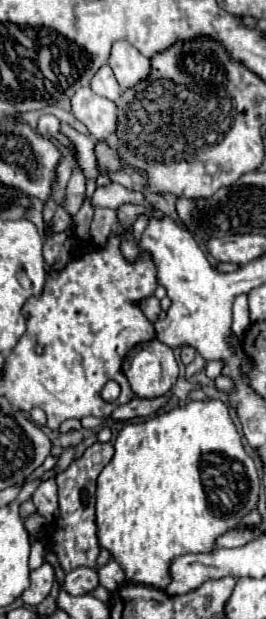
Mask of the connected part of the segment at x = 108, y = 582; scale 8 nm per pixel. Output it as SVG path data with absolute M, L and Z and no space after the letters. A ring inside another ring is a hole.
M110 561L108 565L99 567L96 569L99 576L99 583L102 587L106 587L108 591L114 593L114 589L118 589L118 585L122 585L126 581L126 575L124 575L124 569L116 563L116 561Z

